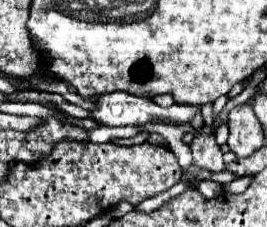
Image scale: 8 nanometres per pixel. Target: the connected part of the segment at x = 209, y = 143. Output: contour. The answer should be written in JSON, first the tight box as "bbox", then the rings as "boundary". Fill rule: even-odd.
{"bbox":[190,136,224,173],"boundary":[[[200,136],[195,137],[190,143],[190,149],[192,149],[192,157],[194,157],[192,163],[196,167],[208,169],[212,173],[218,173],[224,169],[223,153],[214,138],[206,137],[204,140]]]}

